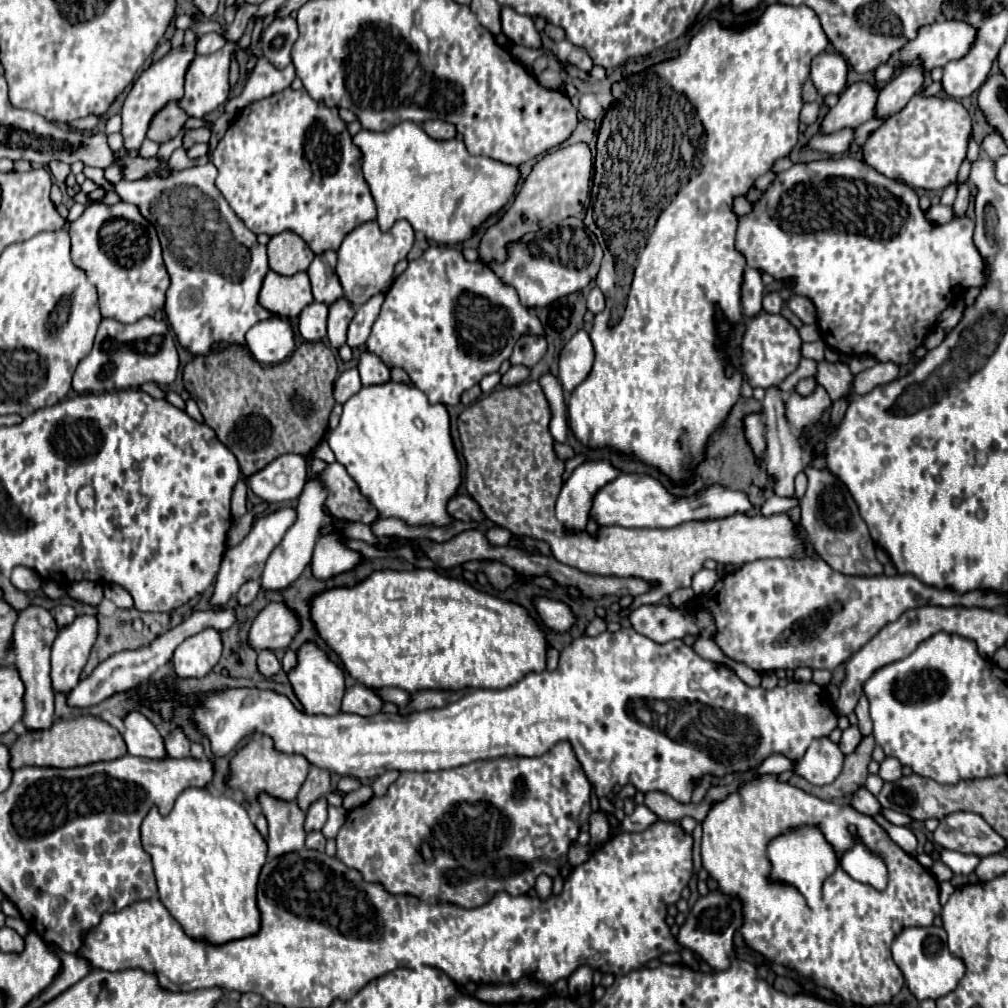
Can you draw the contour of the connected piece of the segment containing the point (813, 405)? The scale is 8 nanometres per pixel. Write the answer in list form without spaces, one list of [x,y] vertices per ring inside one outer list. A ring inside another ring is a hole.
[[[817,387],[817,391],[809,397],[801,397],[797,393],[791,393],[787,397],[785,405],[787,405],[787,419],[791,421],[791,425],[797,431],[803,431],[807,427],[817,425],[823,419],[827,407],[831,405],[831,399],[823,387]]]

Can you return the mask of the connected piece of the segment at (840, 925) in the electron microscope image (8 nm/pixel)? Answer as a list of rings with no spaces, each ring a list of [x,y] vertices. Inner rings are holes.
[[[767,773],[739,785],[725,799],[715,801],[701,827],[703,867],[719,883],[723,893],[737,895],[743,901],[745,921],[741,935],[751,949],[863,1007],[889,1003],[899,993],[903,973],[891,957],[891,943],[903,927],[929,927],[933,923],[941,907],[939,883],[917,859],[895,845],[871,817],[857,813],[849,805],[821,801]],[[803,823],[819,825],[837,855],[853,845],[847,827],[855,825],[857,837],[885,857],[889,887],[875,891],[851,879],[843,869],[837,869],[823,885],[825,909],[813,911],[795,887],[769,883],[767,873],[771,865],[765,855],[767,843],[789,827]]]

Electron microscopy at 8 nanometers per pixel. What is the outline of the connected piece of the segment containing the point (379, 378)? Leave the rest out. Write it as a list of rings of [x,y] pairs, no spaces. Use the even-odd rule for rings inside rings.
[[[363,349],[359,355],[359,375],[365,387],[379,385],[389,381],[389,367],[375,353],[369,353],[367,349]]]

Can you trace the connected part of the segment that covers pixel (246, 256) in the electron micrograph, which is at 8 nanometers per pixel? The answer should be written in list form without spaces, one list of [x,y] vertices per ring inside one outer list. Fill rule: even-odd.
[[[213,163],[195,165],[173,173],[165,179],[147,179],[147,181],[119,181],[115,183],[115,193],[121,201],[133,203],[139,207],[141,215],[153,223],[157,229],[165,267],[171,279],[165,299],[165,313],[171,329],[175,331],[179,343],[191,351],[193,355],[205,355],[213,351],[217,341],[229,341],[245,345],[245,333],[259,321],[271,317],[267,309],[263,309],[257,301],[263,277],[269,271],[267,265],[267,247],[259,245],[257,235],[245,227],[245,223],[235,215],[229,203],[223,199],[221,191],[215,187],[217,167]],[[197,189],[201,195],[193,195]]]

